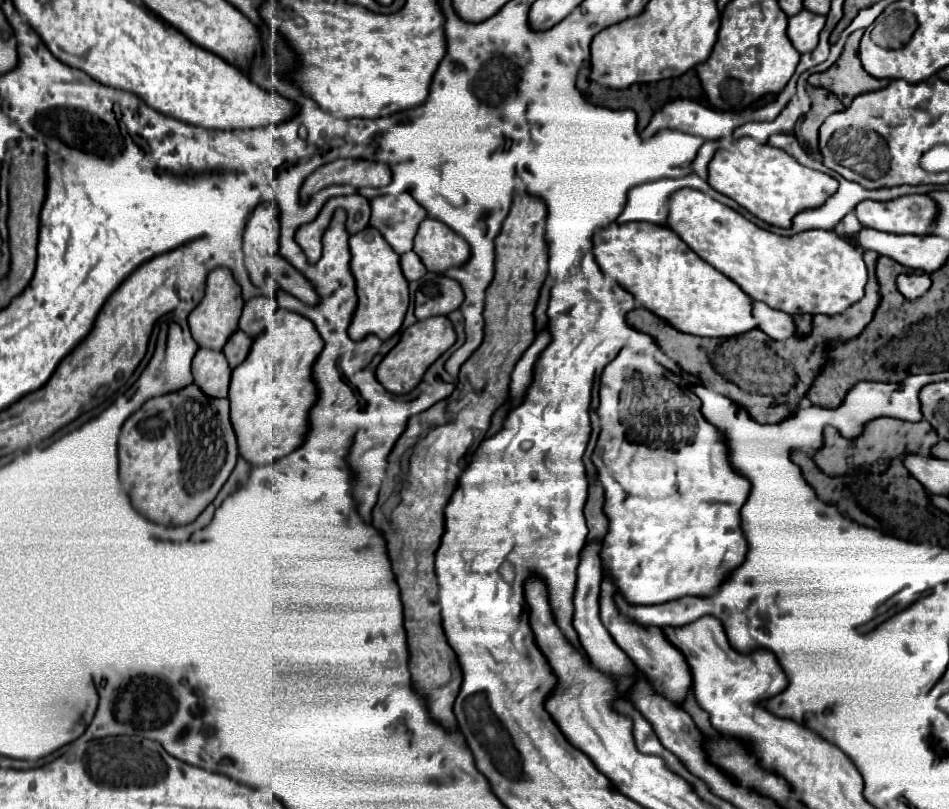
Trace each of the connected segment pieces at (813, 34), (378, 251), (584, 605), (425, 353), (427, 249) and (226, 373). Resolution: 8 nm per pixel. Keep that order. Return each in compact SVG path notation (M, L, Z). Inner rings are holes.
M802 10L788 22L788 38L800 54L812 52L818 46L818 34L826 24L826 16L818 16L810 10Z
M372 226L350 236L350 254L350 268L358 286L356 293L359 303L349 326L349 336L352 340L359 341L367 335L376 334L380 340L388 340L400 330L410 302L408 282L398 262L400 256Z
M590 540L590 542L586 542L586 546L580 552L580 562L578 562L578 568L576 568L576 588L574 588L574 598L572 598L572 602L574 602L572 626L574 626L576 634L578 634L578 640L580 640L582 648L590 656L590 660L602 672L610 674L616 680L618 692L622 696L632 686L634 666L628 660L628 656L624 652L620 652L620 648L616 648L616 642L612 640L612 636L608 636L608 630L604 628L604 624L600 620L600 614L598 614L598 592L600 592L600 580L602 580L600 550L602 550L602 542L600 540Z
M432 316L428 320L420 320L402 332L400 342L380 362L376 370L376 378L388 392L408 394L412 388L420 384L428 366L434 364L454 342L456 342L456 332L446 316Z
M426 218L414 238L414 252L428 272L444 274L448 268L462 266L470 258L468 242L452 232L444 222Z
M200 348L192 360L194 384L212 398L226 398L230 384L230 366L222 352Z

